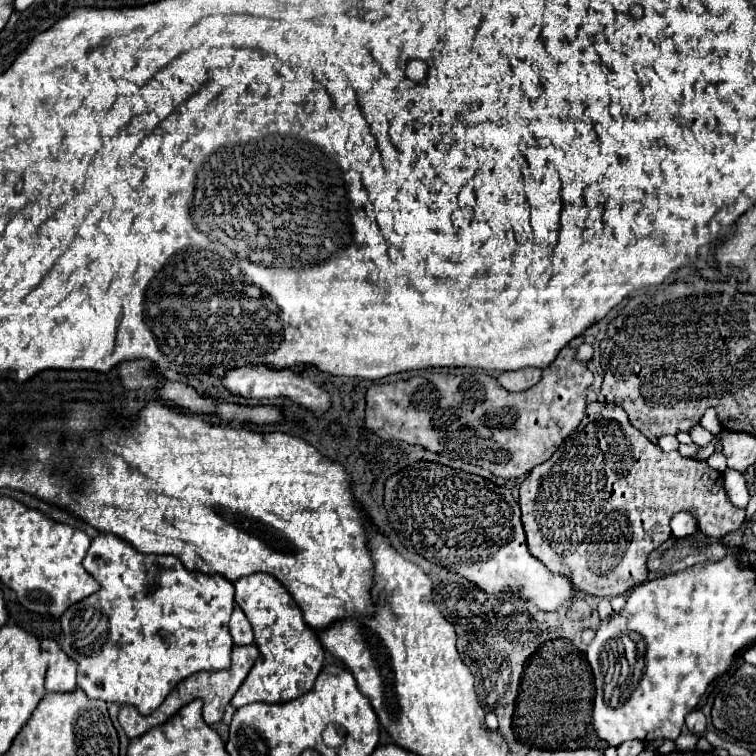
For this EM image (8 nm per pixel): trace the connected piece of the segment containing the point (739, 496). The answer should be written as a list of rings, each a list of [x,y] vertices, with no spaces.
[[[727,469],[723,473],[723,477],[725,477],[725,491],[727,491],[731,503],[735,507],[743,507],[745,509],[749,503],[749,489],[745,485],[743,473],[733,471],[733,469]]]

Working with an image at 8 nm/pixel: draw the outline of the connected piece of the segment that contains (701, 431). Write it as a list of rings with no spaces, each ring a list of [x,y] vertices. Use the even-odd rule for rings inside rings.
[[[701,423],[693,425],[693,427],[691,427],[691,431],[689,431],[689,435],[691,435],[693,443],[697,443],[697,445],[701,445],[701,447],[705,447],[705,445],[713,439],[713,435],[711,435],[711,433],[701,425]]]

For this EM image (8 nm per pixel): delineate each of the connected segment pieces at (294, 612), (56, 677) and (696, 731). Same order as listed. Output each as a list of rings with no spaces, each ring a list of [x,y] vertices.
[[[255,573],[249,577],[241,577],[235,583],[235,603],[247,615],[253,631],[255,631],[255,645],[259,647],[261,655],[255,661],[253,669],[249,671],[247,679],[235,693],[231,705],[243,707],[253,701],[265,703],[285,703],[305,695],[319,675],[325,659],[325,651],[317,639],[317,633],[303,621],[301,609],[287,593],[287,589],[277,583],[271,575]]]
[[[45,638],[41,641],[41,649],[45,654],[49,653],[49,664],[45,689],[55,693],[73,691],[77,687],[75,683],[75,661],[71,661],[65,651],[61,651],[59,643],[53,639]]]
[[[691,711],[691,713],[687,715],[687,719],[685,719],[685,725],[687,725],[689,733],[693,733],[693,735],[703,735],[703,733],[705,733],[705,727],[707,727],[705,715],[703,715],[701,711]]]

